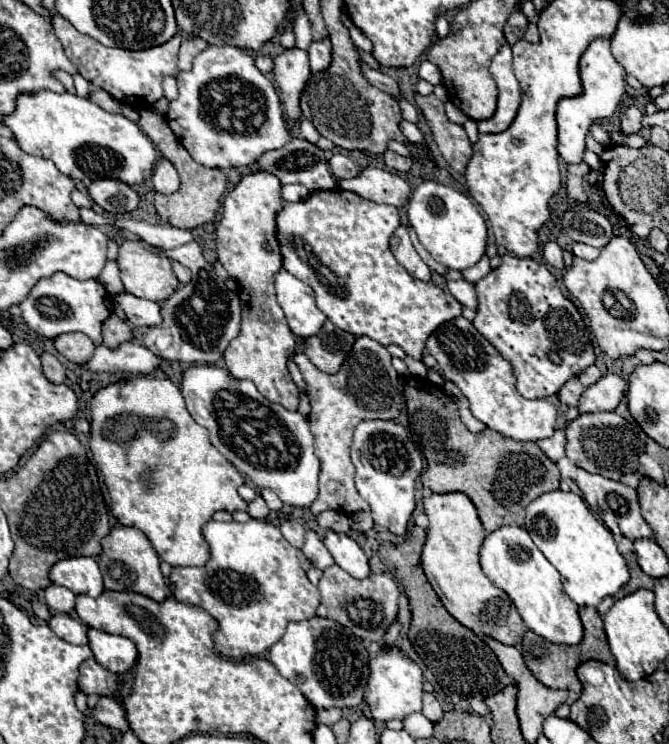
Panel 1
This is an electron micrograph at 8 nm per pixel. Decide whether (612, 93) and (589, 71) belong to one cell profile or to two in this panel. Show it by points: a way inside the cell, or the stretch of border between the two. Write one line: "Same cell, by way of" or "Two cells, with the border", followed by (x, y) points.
Same cell, by way of (601, 82)

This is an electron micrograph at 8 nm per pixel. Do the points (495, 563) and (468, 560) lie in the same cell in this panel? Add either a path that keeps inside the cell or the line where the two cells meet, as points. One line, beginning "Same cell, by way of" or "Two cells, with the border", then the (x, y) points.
Two cells, with the border (487, 534), (479, 552), (482, 571), (490, 578), (494, 585), (497, 585), (508, 594), (518, 613), (520, 613), (520, 617), (524, 620), (527, 630)

